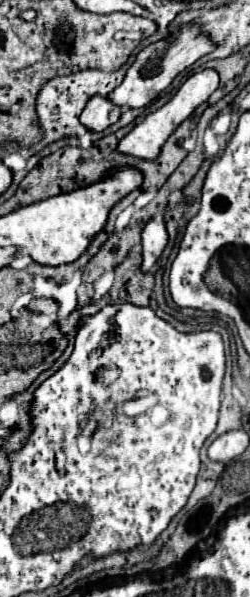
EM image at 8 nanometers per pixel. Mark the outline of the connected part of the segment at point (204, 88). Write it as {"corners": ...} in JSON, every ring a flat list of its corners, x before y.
{"corners":[[202,69,202,71,194,73,194,75,190,75,190,77,184,81,184,85,178,89,178,93,176,93,166,105,162,105,160,109,148,113,148,115,144,117,144,121,138,123,138,125,118,143,118,151,120,151,120,153,126,153,126,155,142,157,142,159,156,159,158,153,160,153,160,149,162,149,162,145,164,145,166,139,170,137,170,133,172,133,184,119,188,119,198,105,206,103,208,97,218,89,218,85,220,85,220,77,218,77,218,73,216,73,214,69]]}

